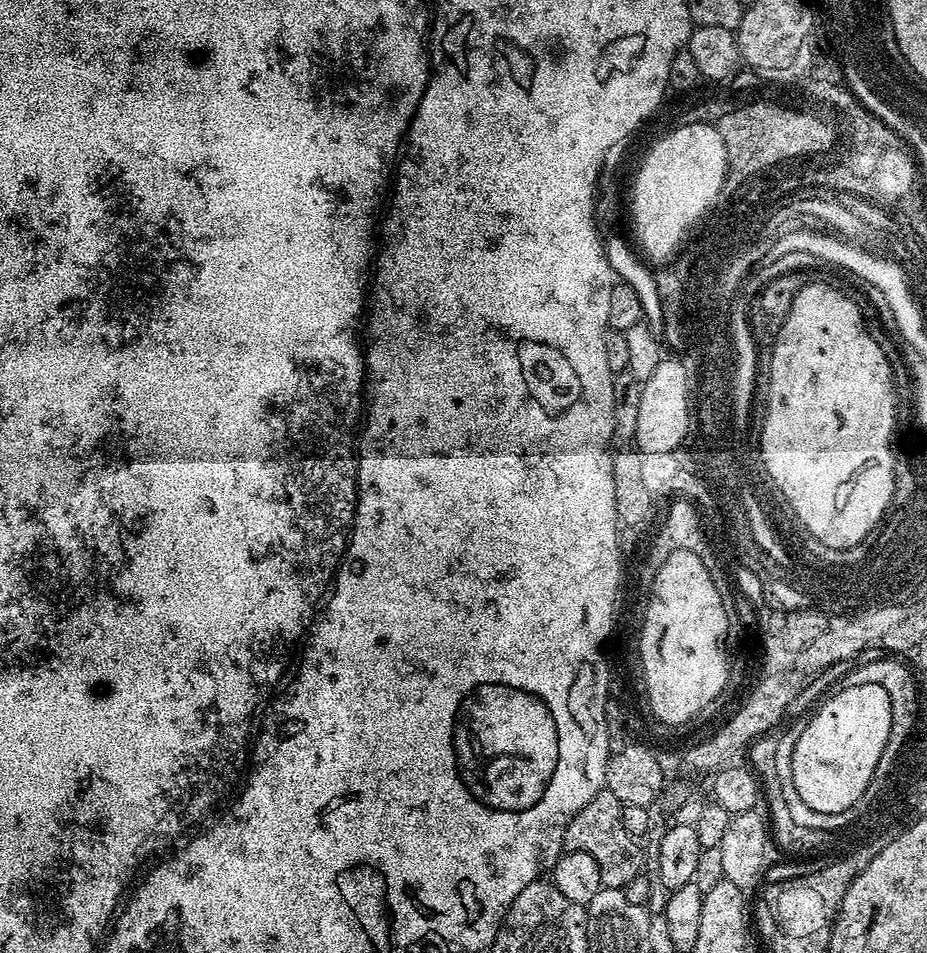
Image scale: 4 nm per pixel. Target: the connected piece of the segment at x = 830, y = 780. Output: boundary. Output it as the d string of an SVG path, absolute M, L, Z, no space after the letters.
M877 684L841 688L816 713L792 752L794 790L810 810L838 814L852 806L863 794L871 776L881 767L885 746L892 739L890 694Z

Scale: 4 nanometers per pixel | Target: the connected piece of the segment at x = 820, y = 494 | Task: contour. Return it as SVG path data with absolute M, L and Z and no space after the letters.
M808 282L805 283L804 287L798 290L798 294L790 306L789 313L786 314L786 320L783 326L780 327L780 333L776 336L770 351L772 351L772 361L768 364L768 401L763 401L763 417L762 423L759 425L759 451L761 457L764 459L766 470L773 484L777 490L779 490L781 497L783 497L785 501L788 499L788 504L792 507L792 511L790 511L791 515L799 521L801 527L805 528L814 539L817 539L820 543L824 543L826 547L836 548L848 548L861 543L877 531L878 525L885 519L886 513L894 501L894 495L892 495L892 491L896 488L896 468L892 465L892 431L896 428L896 396L892 393L892 376L894 376L894 369L889 366L888 359L882 354L878 342L874 342L874 338L868 332L868 324L866 323L866 319L864 320L863 314L860 313L859 306L856 305L846 293L839 292L838 289L831 288L828 284L812 284L812 282Z

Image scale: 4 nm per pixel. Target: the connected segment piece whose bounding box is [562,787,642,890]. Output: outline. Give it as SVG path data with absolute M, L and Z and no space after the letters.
M606 787L600 789L578 814L570 818L564 831L563 851L585 852L598 862L598 874L602 874L602 885L605 888L619 888L623 890L636 875L642 871L640 864L640 848L637 837L626 830L622 822L624 805L615 794L610 794Z

